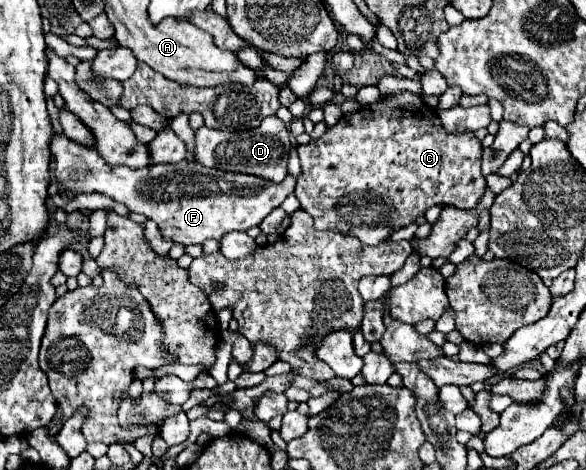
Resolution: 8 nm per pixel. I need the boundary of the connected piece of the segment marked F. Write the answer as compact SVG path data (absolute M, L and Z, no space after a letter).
M54 136L50 142L54 158L54 176L74 194L100 192L124 204L130 212L138 212L158 224L164 240L182 246L202 244L208 238L222 240L232 230L248 230L258 226L288 194L294 192L296 180L286 176L282 184L272 184L258 176L234 174L214 168L204 168L198 162L182 160L178 164L154 164L140 170L128 166L110 166L94 148L74 144L66 136Z

